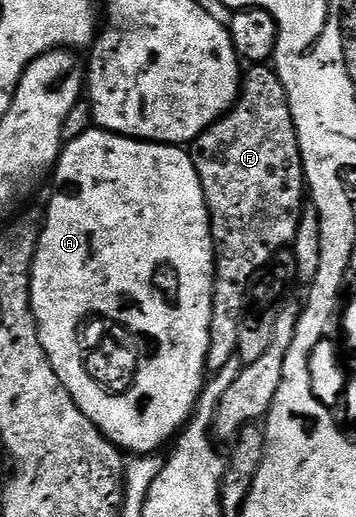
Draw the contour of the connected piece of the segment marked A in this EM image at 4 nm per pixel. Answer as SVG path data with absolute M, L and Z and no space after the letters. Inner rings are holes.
M93 128L61 149L60 158L54 167L55 178L56 195L48 202L48 215L43 215L40 243L32 265L32 315L38 328L38 340L42 340L42 352L46 352L46 360L50 360L50 368L54 368L54 376L58 376L66 392L70 392L70 400L78 404L78 412L82 412L82 416L86 416L86 420L90 420L90 424L94 424L94 428L98 428L102 436L106 436L106 440L110 440L117 448L129 455L151 455L159 451L159 446L166 445L168 441L169 445L188 425L192 411L196 409L196 401L200 399L200 394L204 390L208 370L212 284L216 276L216 252L212 249L212 225L208 215L208 205L202 192L202 184L198 180L198 172L192 163L191 153L179 145L145 142L138 138L126 138L122 134L113 134L107 130ZM91 314L97 314L100 318L109 318L117 327L132 331L137 339L144 341L145 338L148 341L146 356L141 357L140 367L136 369L135 382L129 390L124 390L120 394L112 394L106 388L99 386L88 371L84 346L80 343L79 330L80 325Z

